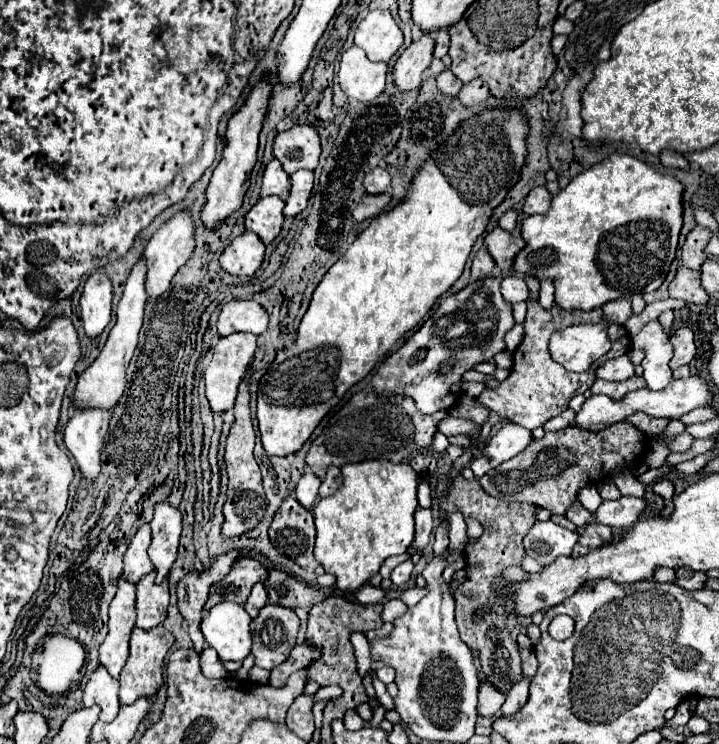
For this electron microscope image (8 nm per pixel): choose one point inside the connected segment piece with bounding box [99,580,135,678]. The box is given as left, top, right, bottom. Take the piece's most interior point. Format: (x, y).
(113, 652)

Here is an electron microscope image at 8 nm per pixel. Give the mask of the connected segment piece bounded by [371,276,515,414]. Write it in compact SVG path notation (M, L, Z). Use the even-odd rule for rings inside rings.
M501 276L481 278L467 284L461 292L443 298L425 324L413 332L397 352L381 360L377 372L371 376L373 392L379 396L383 396L383 390L391 396L409 396L423 414L447 410L461 396L463 372L473 364L493 362L493 356L505 350L503 336L515 322L511 304L507 304L499 292L501 280ZM449 360L453 360L455 366L449 372L441 372L441 366Z

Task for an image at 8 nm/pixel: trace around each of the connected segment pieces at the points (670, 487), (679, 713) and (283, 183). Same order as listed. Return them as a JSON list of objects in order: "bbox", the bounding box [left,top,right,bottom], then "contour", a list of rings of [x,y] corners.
[{"bbox":[653,478,674,516],"contour":[[[662,478],[655,483],[653,491],[661,495],[664,499],[665,507],[661,514],[669,516],[673,512],[672,498],[674,495],[674,484],[667,478]]]},{"bbox":[663,699,692,727],"contour":[[[689,699],[681,702],[681,704],[677,706],[676,713],[673,716],[673,718],[670,719],[669,721],[666,721],[663,727],[665,726],[685,726],[688,723],[692,715],[689,711],[689,704],[690,704]]]},{"bbox":[261,160,289,200],"contour":[[[271,160],[265,166],[263,180],[261,180],[261,198],[265,196],[279,196],[281,200],[289,198],[289,176],[283,172],[279,160]]]}]

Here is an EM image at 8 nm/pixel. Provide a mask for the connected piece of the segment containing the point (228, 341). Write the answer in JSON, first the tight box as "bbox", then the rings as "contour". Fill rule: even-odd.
{"bbox":[205,332,257,412],"contour":[[[239,332],[239,334],[219,338],[219,342],[213,346],[213,360],[209,362],[209,366],[205,370],[205,390],[207,390],[207,400],[211,406],[211,412],[225,412],[235,406],[237,386],[239,386],[243,374],[247,372],[247,366],[251,364],[255,348],[257,348],[255,340],[257,340],[255,334]]]}

